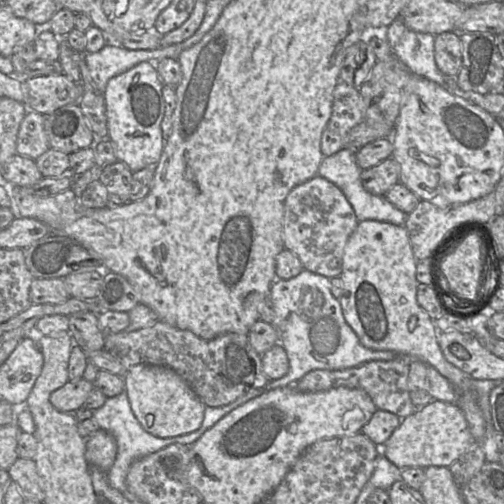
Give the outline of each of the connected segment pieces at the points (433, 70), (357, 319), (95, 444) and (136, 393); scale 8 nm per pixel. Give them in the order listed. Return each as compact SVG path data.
M397 17L387 26L386 39L394 56L412 74L433 81L450 93L482 106L485 95L461 90L456 77L448 78L438 69L434 56L434 35L412 31Z
M377 220L359 221L350 235L342 257L342 295L338 299L346 323L360 342L371 350L392 351L434 367L458 391L457 406L462 410L474 441L481 441L486 422L477 404L466 373L449 363L438 344L434 320L417 302L417 260L404 225Z
M99 429L86 439L85 457L89 464L108 472L117 455L117 442L108 432Z
M137 364L126 372L123 380L133 413L141 426L150 434L170 438L200 428L207 405L173 369L166 366Z

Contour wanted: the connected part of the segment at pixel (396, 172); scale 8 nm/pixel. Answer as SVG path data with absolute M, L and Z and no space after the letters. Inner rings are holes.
M389 157L379 164L363 170L361 181L368 192L385 196L392 186L400 182L400 165L393 157Z

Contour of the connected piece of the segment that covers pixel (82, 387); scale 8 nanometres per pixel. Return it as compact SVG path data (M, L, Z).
M84 378L68 381L64 386L51 393L50 403L60 412L75 413L83 408L94 388L94 383Z

